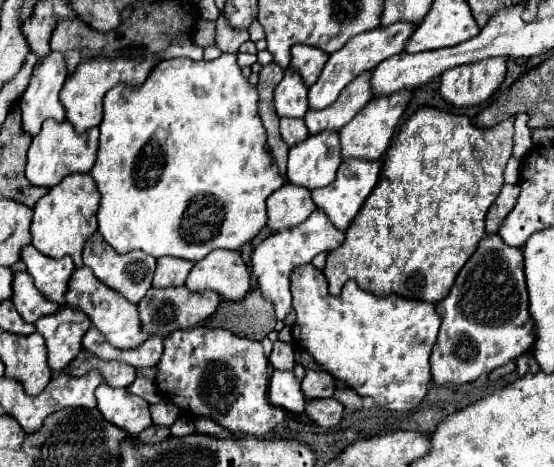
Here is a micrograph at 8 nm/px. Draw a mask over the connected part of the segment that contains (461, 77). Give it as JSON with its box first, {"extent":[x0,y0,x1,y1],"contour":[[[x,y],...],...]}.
{"extent":[440,57,506,107],"contour":[[[492,57],[442,73],[440,93],[454,107],[470,107],[486,101],[504,81],[506,57]]]}

